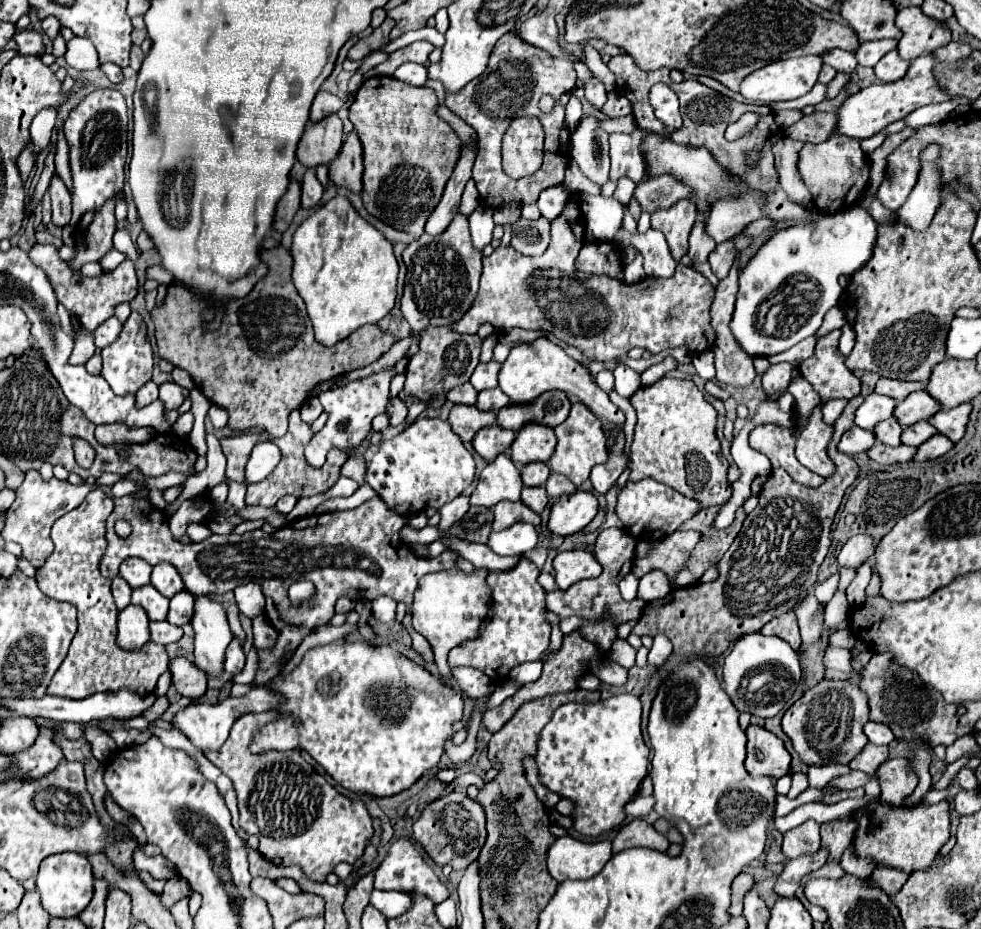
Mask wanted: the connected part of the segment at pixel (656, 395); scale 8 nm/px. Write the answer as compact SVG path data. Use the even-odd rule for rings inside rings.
M663 377L649 387L641 387L631 397L631 405L637 411L637 425L629 453L629 481L651 477L699 501L699 509L723 505L731 497L731 485L727 483L729 463L715 435L717 411L705 401L695 383Z

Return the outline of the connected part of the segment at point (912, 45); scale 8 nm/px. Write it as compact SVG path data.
M907 7L897 13L895 25L901 29L903 37L899 39L897 51L903 59L917 59L923 53L933 53L935 49L951 41L951 31L945 23L935 23L927 19L919 7Z

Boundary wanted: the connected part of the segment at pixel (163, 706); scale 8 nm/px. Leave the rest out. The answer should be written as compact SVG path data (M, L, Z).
M161 696L156 699L155 703L152 705L151 709L148 709L143 713L142 717L149 721L153 721L159 718L169 707L170 702L166 696Z

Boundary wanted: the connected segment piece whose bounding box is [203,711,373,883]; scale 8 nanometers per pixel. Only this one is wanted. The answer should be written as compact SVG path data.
M275 711L239 717L233 723L229 739L221 745L221 749L217 751L209 749L203 751L203 755L233 781L239 803L239 825L245 833L259 837L259 853L275 865L299 865L311 881L323 883L337 863L341 861L355 863L355 859L363 855L369 839L373 837L373 823L363 801L351 801L341 793L337 793L301 757L301 751L285 751L285 753L269 751L261 755L251 755L247 751L247 745L251 743L251 735L255 735L255 731L259 731L259 727L263 723L269 723L271 719L275 719Z

